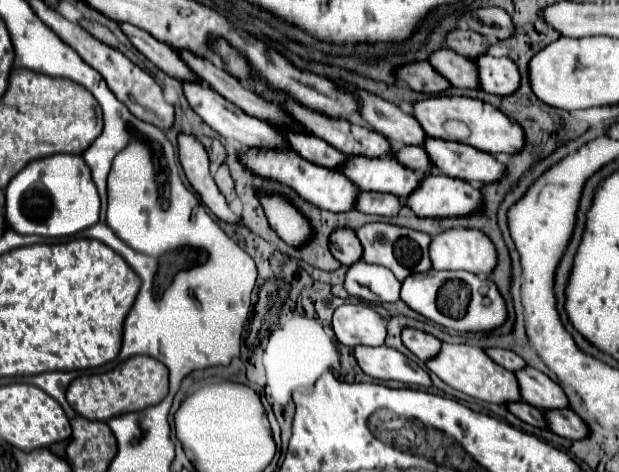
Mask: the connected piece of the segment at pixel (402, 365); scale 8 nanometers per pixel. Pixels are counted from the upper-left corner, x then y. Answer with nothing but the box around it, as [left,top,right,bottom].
[354,346,430,386]

